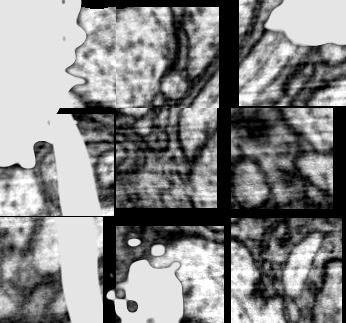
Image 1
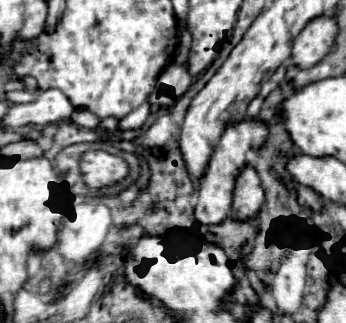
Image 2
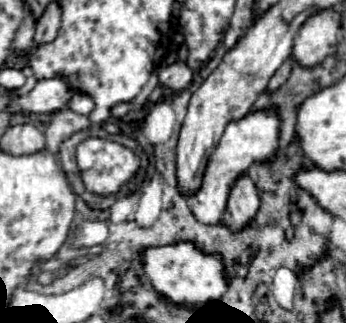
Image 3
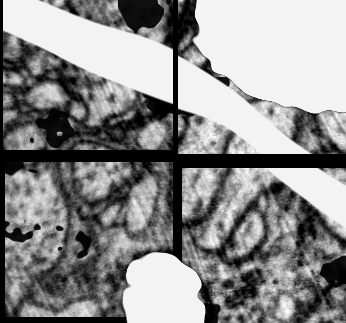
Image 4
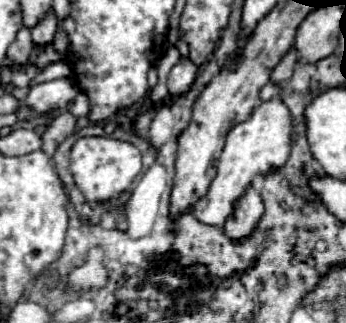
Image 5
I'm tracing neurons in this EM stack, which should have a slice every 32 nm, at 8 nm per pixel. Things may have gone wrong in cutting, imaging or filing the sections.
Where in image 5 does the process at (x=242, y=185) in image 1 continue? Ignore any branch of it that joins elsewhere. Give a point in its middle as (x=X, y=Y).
(x=249, y=210)

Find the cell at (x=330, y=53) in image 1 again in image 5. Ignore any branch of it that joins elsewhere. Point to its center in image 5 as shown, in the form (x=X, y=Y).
(x=318, y=36)

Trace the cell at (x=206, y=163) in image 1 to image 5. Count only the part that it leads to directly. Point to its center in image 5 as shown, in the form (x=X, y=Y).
(x=262, y=144)

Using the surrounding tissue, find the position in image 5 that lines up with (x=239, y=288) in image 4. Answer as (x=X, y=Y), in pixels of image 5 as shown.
(x=243, y=259)

